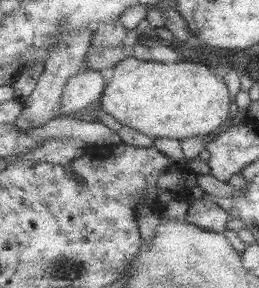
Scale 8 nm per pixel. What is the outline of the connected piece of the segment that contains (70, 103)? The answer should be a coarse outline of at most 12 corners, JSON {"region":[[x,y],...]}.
{"region":[[86,70],[65,86],[59,116],[90,111],[108,86],[105,72]]}

